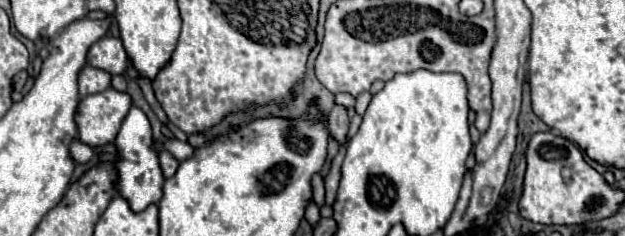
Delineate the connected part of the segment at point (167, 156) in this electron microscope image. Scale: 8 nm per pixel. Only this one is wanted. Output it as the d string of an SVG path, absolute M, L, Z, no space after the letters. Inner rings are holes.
M161 151L159 153L159 165L161 165L161 171L163 171L163 177L169 179L175 175L177 167L179 167L179 161L169 153L169 151Z

